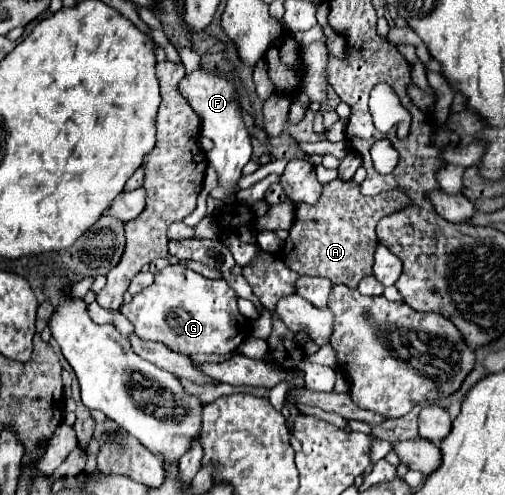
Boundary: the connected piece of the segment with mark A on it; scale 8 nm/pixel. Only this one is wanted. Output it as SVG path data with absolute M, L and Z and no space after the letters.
M336 179L324 185L322 197L316 205L296 205L296 221L284 243L282 259L298 275L326 277L332 283L344 283L346 287L356 289L364 277L372 275L378 221L400 211L404 205L410 205L410 199L400 189L386 191L376 197L364 197L358 183Z

